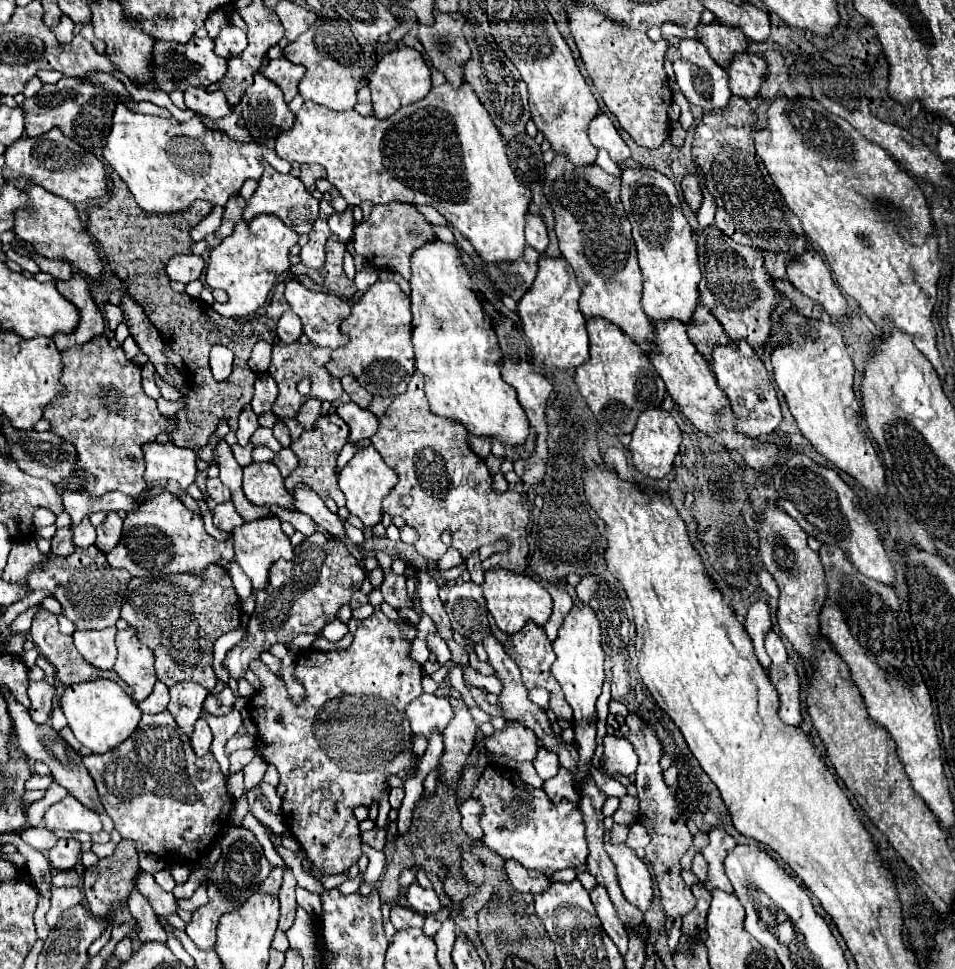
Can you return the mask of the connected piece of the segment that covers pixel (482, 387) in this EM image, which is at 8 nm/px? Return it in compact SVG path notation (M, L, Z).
M441 240L425 244L415 250L411 256L413 276L411 284L411 314L413 314L413 348L415 348L415 366L425 376L425 394L435 416L455 420L465 426L467 432L499 440L509 446L523 446L529 436L529 420L521 408L513 386L505 384L501 378L503 354L497 344L497 336L491 324L491 318L483 312L483 306L473 292L471 276L461 264L459 250Z

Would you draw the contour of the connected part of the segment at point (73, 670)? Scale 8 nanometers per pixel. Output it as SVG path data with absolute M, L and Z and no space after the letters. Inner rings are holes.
M41 610L33 618L33 626L29 630L33 642L41 650L41 654L55 666L57 678L63 684L77 684L97 678L109 678L115 680L119 686L123 686L123 680L113 670L101 670L91 666L81 658L77 648L73 646L73 638L59 632L59 624L55 614Z

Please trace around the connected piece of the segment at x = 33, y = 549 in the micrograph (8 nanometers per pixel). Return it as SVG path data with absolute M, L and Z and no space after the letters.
M13 542L5 572L3 572L3 580L7 582L19 582L25 580L27 572L33 570L41 560L47 560L45 554L39 552L37 544L31 542Z

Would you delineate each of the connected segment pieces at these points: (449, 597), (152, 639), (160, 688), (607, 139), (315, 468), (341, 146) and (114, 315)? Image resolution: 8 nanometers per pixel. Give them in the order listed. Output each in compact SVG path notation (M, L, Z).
M473 582L441 584L439 598L451 618L451 626L461 636L479 642L485 634L485 628L489 628L487 606L481 594L481 586Z
M211 564L205 574L173 574L173 576L163 576L161 580L149 580L149 578L133 578L127 586L123 608L121 608L121 618L133 626L139 632L141 642L149 644L155 652L155 672L161 682L167 686L173 686L177 682L197 682L209 692L215 688L215 672L211 668L213 662L213 644L215 640L231 630L237 630L241 626L241 604L239 596L233 590L231 578L225 568Z
M157 682L153 692L143 702L139 702L139 708L141 708L141 712L157 714L157 712L165 712L167 704L169 704L169 688L165 684Z
M597 114L587 128L587 136L595 148L605 148L613 162L623 162L629 158L629 148L617 134L611 118L607 114Z
M329 414L329 416L317 418L313 430L305 430L301 434L301 438L291 444L291 450L299 458L299 466L289 474L289 478L285 478L287 490L293 492L293 488L303 482L309 488L313 488L313 492L317 492L317 496L333 498L337 502L337 506L345 506L345 496L337 486L335 460L337 460L337 454L341 452L343 444L347 442L347 436L349 436L349 426L337 414Z
M463 80L459 88L453 88L449 82L431 88L423 100L397 110L387 120L359 116L355 110L335 112L307 100L295 116L293 128L277 138L275 152L287 162L321 164L327 170L327 180L337 186L349 206L359 206L365 200L371 200L373 204L389 204L393 200L429 204L473 244L475 252L485 262L499 264L523 256L523 230L531 192L515 176L503 138L467 80Z
M107 304L107 306L105 306L105 320L107 320L109 328L111 328L111 330L115 330L115 328L121 324L121 320L123 320L123 314L121 314L119 306Z

